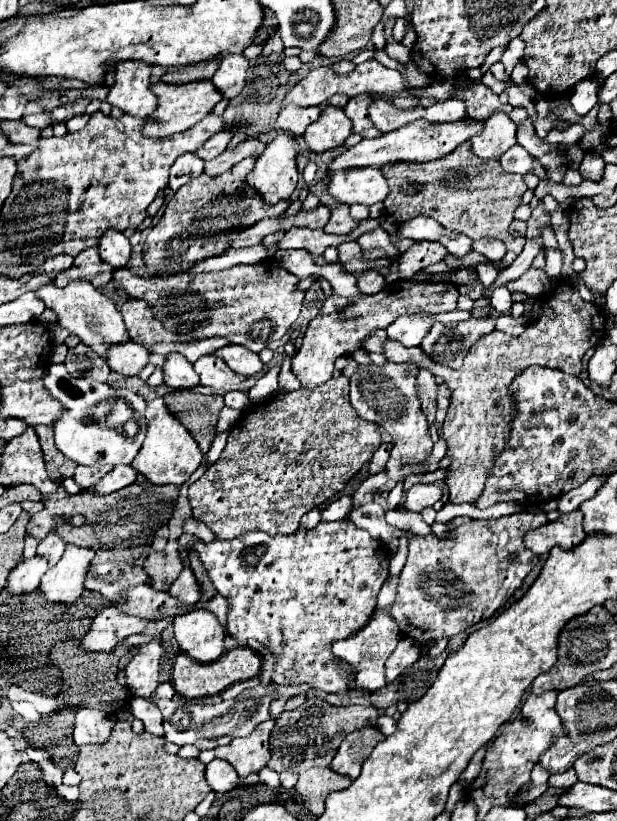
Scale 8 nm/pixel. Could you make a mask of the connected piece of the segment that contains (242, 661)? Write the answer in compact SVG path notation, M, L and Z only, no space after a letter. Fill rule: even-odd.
M233 648L211 664L201 664L201 662L189 658L187 654L179 654L175 658L175 666L173 666L173 686L175 686L177 694L181 694L185 698L203 698L203 696L219 694L235 682L255 678L259 674L259 670L261 670L261 658L257 652L253 652L249 648Z

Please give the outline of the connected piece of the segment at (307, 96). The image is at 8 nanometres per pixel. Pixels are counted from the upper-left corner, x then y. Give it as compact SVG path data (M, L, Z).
M367 60L363 64L359 64L351 74L335 74L329 66L325 68L315 68L311 70L283 100L283 104L299 104L299 106L317 106L323 104L327 98L331 98L333 94L349 94L349 96L357 96L357 94L379 94L379 96L387 96L393 98L403 90L403 76L397 70L389 70L385 66L381 66L377 60Z

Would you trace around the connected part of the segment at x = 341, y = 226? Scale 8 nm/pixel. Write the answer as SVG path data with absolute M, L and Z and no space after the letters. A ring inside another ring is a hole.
M345 204L337 206L331 214L331 220L327 222L325 226L325 232L327 234L351 234L355 228L359 226L359 222L355 222L351 216L349 216L349 208Z

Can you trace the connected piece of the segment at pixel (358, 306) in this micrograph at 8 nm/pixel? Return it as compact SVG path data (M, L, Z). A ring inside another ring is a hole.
M279 250L275 260L283 264L289 272L295 276L321 276L333 286L333 294L337 296L347 296L353 300L353 304L345 312L335 312L335 314L319 314L315 320L311 320L301 350L293 356L291 368L293 374L301 380L303 388L313 390L325 380L331 380L333 370L335 370L335 360L339 356L349 356L353 350L361 348L361 340L379 328L387 328L391 322L395 322L397 316L401 314L411 314L411 312L431 312L439 314L441 306L457 306L459 290L451 282L415 282L415 280L395 280L387 284L381 292L373 296L365 296L359 292L355 278L351 274L345 274L341 264L323 264L317 266L313 264L311 258L307 258L309 252L305 250ZM293 262L293 264L291 264ZM297 268L297 270L295 270ZM303 272L303 274L301 274Z

